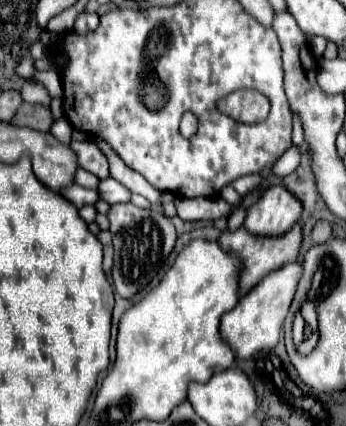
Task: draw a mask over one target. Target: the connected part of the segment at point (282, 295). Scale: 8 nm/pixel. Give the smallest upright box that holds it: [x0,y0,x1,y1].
[220,263,300,361]

